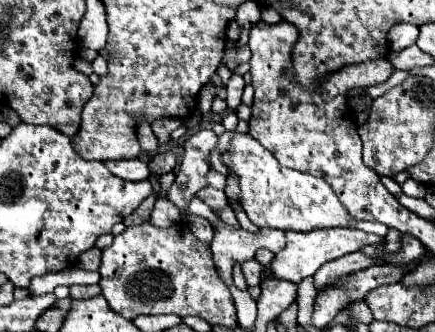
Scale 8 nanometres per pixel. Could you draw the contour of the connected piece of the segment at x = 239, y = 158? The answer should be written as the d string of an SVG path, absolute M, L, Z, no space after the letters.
M234 133L228 149L222 153L222 163L238 177L240 181L240 201L248 219L256 227L272 227L284 231L312 231L320 227L354 227L380 237L386 237L388 227L372 221L350 221L348 211L340 205L338 197L332 193L332 187L308 173L300 173L288 167L282 167L268 149L264 149L248 133Z

